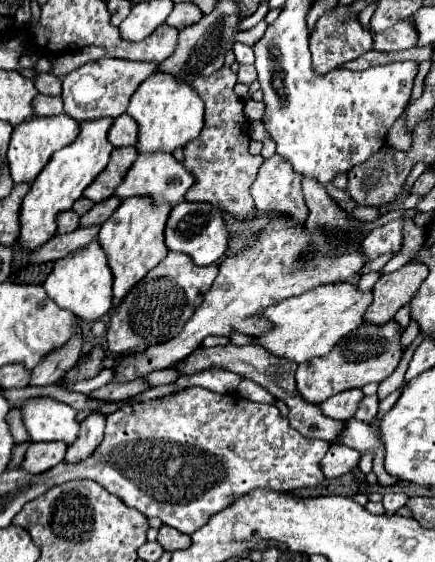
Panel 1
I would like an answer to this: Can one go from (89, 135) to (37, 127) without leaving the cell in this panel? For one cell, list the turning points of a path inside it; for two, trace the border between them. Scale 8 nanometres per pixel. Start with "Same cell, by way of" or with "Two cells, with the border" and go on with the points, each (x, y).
Two cells, with the border (35, 182), (44, 166), (48, 163), (48, 160), (51, 160), (51, 157), (57, 151), (74, 143), (74, 140), (76, 140), (80, 133), (79, 121)

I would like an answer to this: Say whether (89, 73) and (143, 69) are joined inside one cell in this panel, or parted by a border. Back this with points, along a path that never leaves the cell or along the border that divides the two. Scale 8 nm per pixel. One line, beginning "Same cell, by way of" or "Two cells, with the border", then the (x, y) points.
Same cell, by way of (117, 64)

